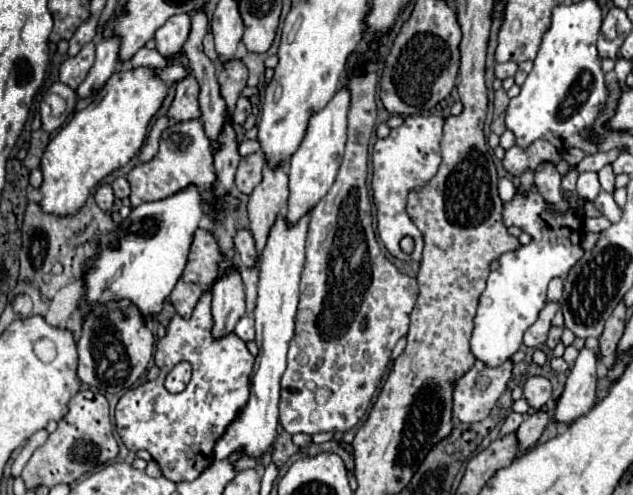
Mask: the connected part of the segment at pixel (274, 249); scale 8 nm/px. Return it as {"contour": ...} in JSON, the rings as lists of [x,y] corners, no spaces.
{"contour":[[[310,212],[304,214],[296,224],[290,224],[282,214],[278,214],[270,234],[266,248],[260,260],[260,282],[258,282],[258,302],[254,308],[256,318],[256,344],[258,356],[254,370],[250,374],[250,400],[232,422],[222,438],[214,446],[216,458],[226,458],[234,450],[242,448],[248,456],[260,456],[268,450],[276,440],[278,426],[278,400],[280,400],[280,378],[286,370],[286,352],[288,344],[294,336],[294,314],[298,306],[298,284],[304,268],[304,244],[310,224]]]}

